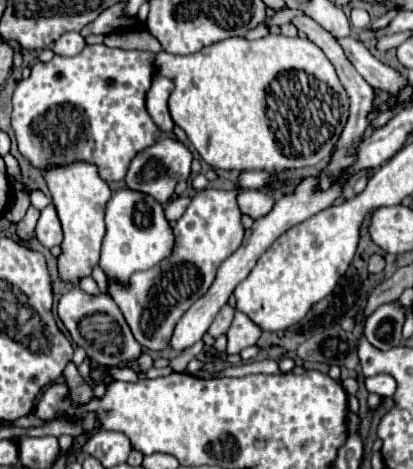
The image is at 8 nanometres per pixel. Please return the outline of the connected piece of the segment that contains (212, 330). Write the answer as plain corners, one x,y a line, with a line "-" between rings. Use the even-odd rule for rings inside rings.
225,303
223,307
221,307
221,311
217,313
217,317
215,317
215,321
211,323
211,327
209,327
209,335
211,337
219,337
219,335
223,335
223,333
227,333
227,329
229,329
229,325
231,325
231,321
233,321
233,315
235,315
235,307
231,307
229,303

